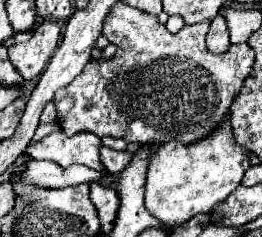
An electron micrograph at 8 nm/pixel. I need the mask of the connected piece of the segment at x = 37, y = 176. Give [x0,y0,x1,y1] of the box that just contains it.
[20,159,108,189]

